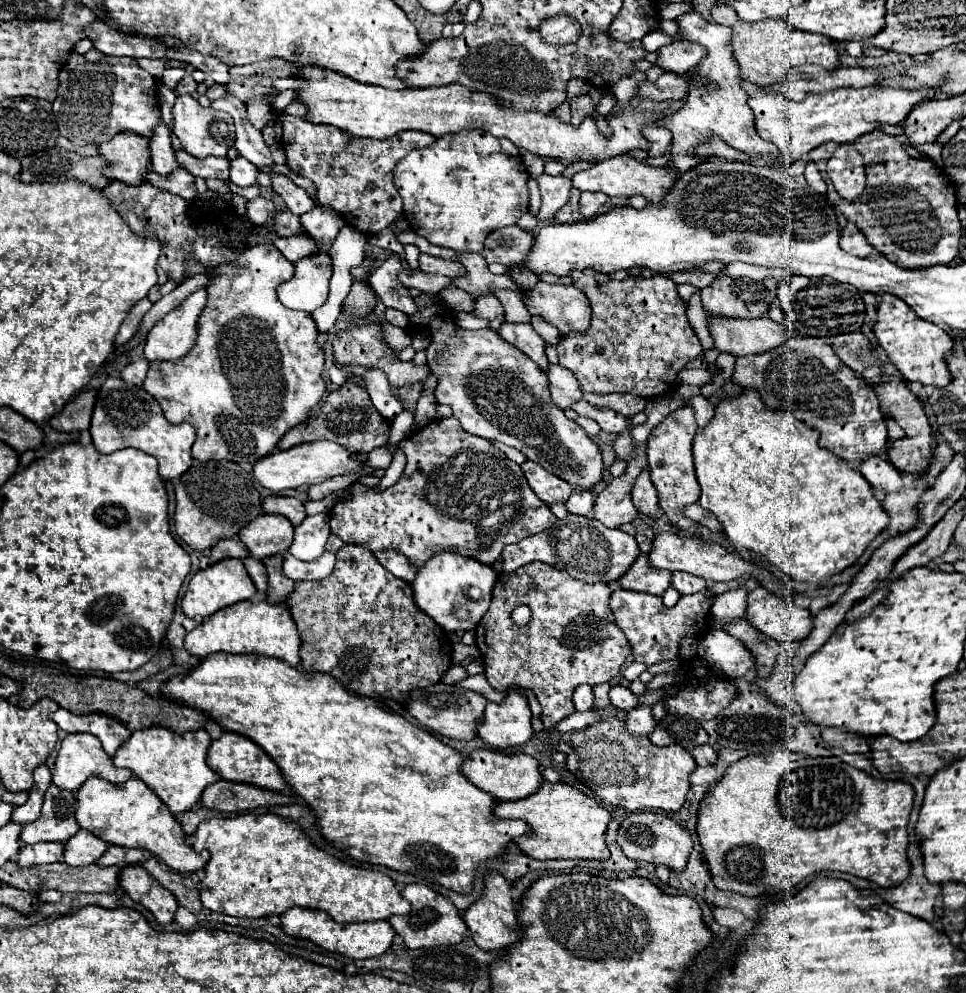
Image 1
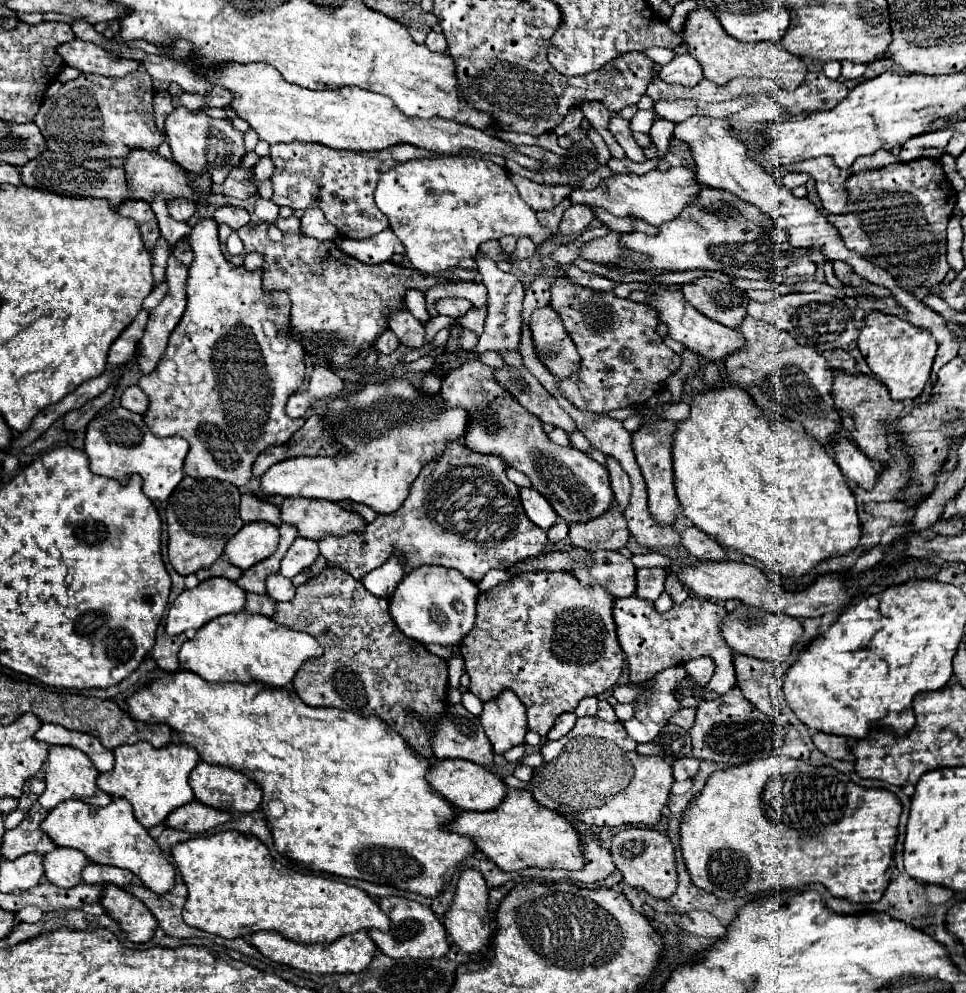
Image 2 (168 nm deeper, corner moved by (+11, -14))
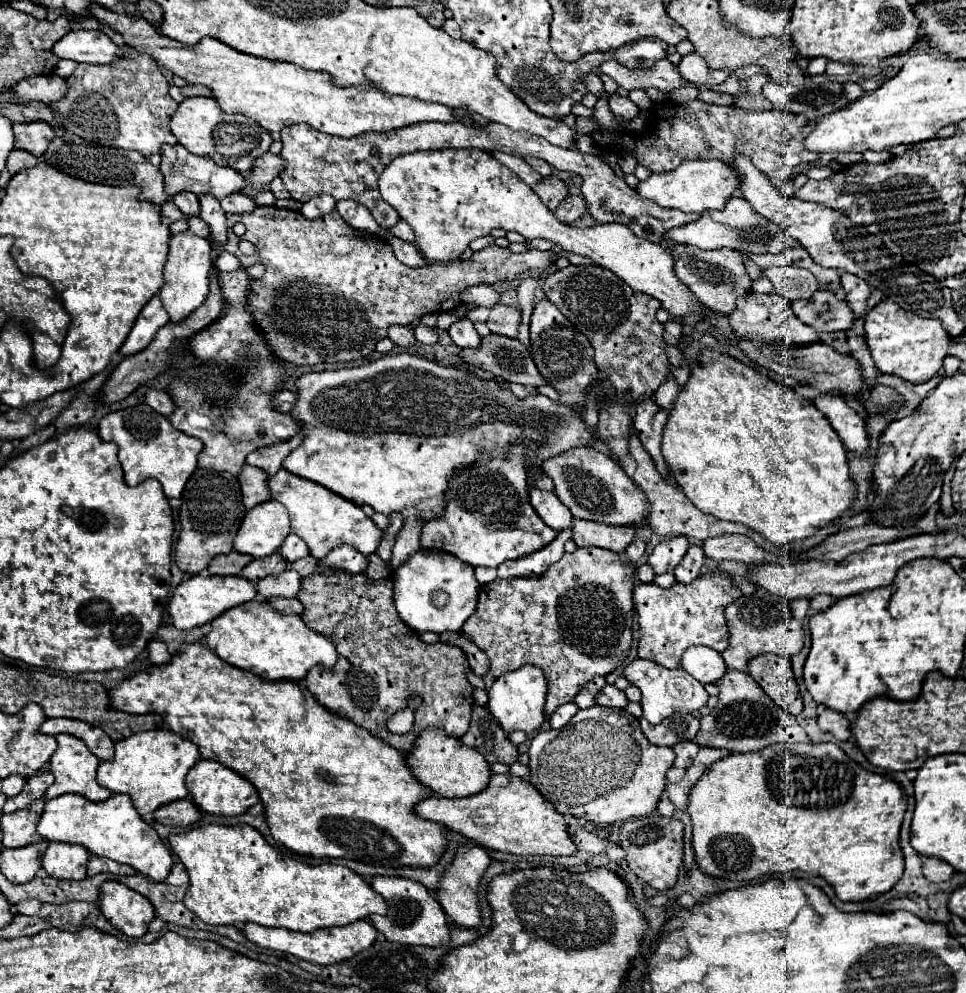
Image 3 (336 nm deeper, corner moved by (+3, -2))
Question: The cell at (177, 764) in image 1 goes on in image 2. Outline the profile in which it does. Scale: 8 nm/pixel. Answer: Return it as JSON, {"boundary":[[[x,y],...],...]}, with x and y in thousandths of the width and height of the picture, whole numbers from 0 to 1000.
{"boundary":[[[142,747],[142,749],[127,749],[119,753],[117,759],[119,759],[119,773],[115,777],[102,779],[100,792],[115,802],[131,804],[138,812],[140,824],[152,836],[171,830],[173,822],[179,816],[202,806],[194,781],[206,769],[206,759],[194,749],[185,747],[171,753],[158,753],[156,749]]]}

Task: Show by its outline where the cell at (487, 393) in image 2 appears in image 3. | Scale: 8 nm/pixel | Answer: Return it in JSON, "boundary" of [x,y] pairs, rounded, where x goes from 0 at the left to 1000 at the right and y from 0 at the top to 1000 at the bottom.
{"boundary":[[[593,451],[585,459],[564,463],[564,477],[575,485],[575,497],[591,514],[593,522],[630,530],[664,530],[672,520],[670,499],[635,461],[616,451]]]}

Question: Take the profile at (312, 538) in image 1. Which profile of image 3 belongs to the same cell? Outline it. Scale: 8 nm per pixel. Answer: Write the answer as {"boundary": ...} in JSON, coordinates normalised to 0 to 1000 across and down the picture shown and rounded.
{"boundary":[[[299,538],[299,540],[293,544],[293,548],[291,548],[291,552],[289,552],[289,558],[293,560],[293,564],[305,566],[305,564],[310,564],[310,562],[320,560],[320,552],[318,552],[318,548],[316,548],[307,538]]]}

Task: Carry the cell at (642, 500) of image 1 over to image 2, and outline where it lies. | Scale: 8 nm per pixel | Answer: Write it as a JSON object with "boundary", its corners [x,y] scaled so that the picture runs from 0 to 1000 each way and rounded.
{"boundary":[[[628,461],[628,473],[630,473],[630,481],[633,481],[633,493],[635,493],[635,499],[637,499],[637,506],[649,514],[651,510],[651,502],[653,502],[653,483],[651,479],[645,475],[645,471]]]}

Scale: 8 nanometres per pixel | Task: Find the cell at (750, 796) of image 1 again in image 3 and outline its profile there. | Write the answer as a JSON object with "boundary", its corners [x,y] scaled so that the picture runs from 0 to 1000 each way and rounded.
{"boundary":[[[862,747],[800,749],[800,751],[784,755],[784,757],[755,759],[755,761],[738,767],[736,773],[726,779],[722,790],[715,794],[713,806],[711,806],[711,818],[713,818],[715,828],[717,828],[717,854],[719,854],[722,870],[730,880],[736,880],[742,884],[773,888],[773,886],[786,884],[790,880],[806,880],[806,878],[829,876],[829,878],[837,878],[837,880],[846,880],[846,882],[854,884],[862,892],[866,904],[873,908],[891,908],[891,906],[900,906],[904,902],[916,900],[935,882],[935,862],[924,862],[924,856],[931,850],[931,836],[933,836],[937,814],[939,814],[939,802],[935,800],[935,796],[929,788],[891,773],[885,765],[881,765]]]}

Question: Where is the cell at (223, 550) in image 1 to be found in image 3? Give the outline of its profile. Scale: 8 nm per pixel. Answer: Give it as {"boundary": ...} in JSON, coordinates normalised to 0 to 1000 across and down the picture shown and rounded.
{"boundary":[[[237,556],[233,560],[225,560],[218,564],[216,568],[216,578],[227,578],[227,580],[245,580],[249,578],[249,574],[262,564],[262,560],[256,558],[247,558],[247,556]]]}

